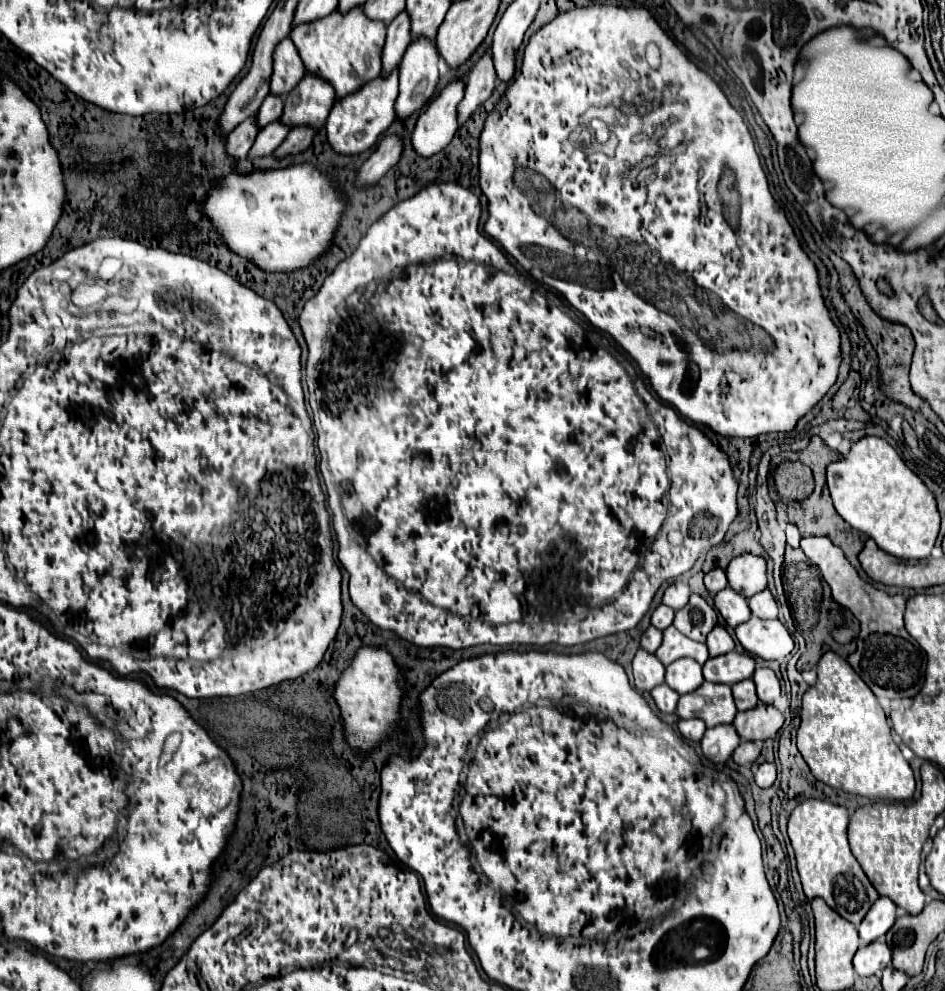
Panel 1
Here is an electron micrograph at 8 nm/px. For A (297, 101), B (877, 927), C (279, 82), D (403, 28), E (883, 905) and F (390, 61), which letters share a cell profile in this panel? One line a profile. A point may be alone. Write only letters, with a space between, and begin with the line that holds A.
A
B E
C
D F

